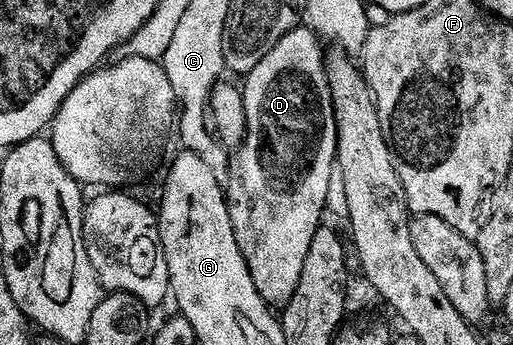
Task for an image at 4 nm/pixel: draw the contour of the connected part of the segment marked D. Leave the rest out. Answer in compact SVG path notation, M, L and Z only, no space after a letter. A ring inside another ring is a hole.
M306 25L296 27L285 37L281 37L281 41L277 41L277 45L271 50L269 57L265 57L265 61L261 61L261 65L257 65L257 69L253 69L246 75L244 83L247 84L242 84L241 87L245 101L247 136L238 151L230 156L229 170L225 176L225 190L237 245L249 265L249 273L253 277L253 285L257 285L257 293L261 293L261 297L269 305L276 305L275 303L286 305L291 300L297 289L297 281L301 281L301 269L305 269L305 257L309 257L309 245L313 245L313 237L317 233L317 229L324 226L325 223L323 217L325 218L327 210L326 197L328 196L329 179L332 176L333 167L337 164L339 154L339 134L335 128L335 110L331 104L325 50L323 51L322 46L324 47L324 44L319 36L310 27Z

